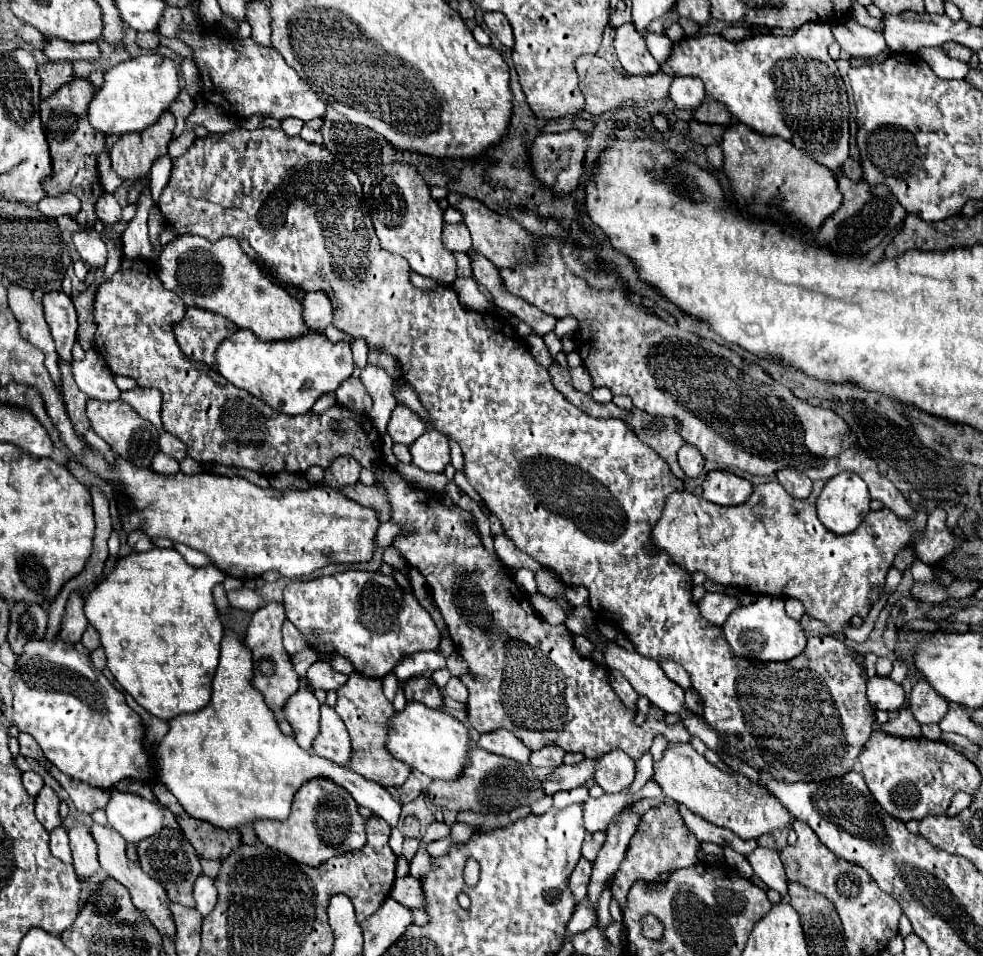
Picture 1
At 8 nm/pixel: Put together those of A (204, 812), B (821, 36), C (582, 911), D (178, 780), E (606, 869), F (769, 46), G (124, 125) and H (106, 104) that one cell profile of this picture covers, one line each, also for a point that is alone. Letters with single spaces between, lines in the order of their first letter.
A D
B F
C
E
G H

